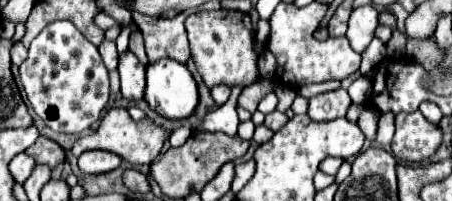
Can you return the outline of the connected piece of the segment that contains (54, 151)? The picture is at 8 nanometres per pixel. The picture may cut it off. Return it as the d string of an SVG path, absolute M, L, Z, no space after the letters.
M39 135L39 139L25 153L29 157L33 157L37 165L49 165L51 169L67 159L65 149L59 143L55 143L49 137L45 137L45 135Z

